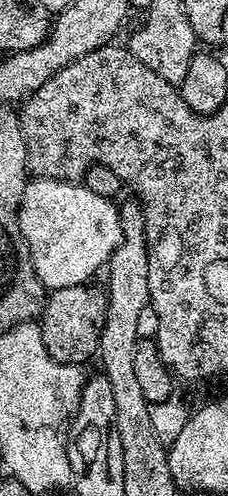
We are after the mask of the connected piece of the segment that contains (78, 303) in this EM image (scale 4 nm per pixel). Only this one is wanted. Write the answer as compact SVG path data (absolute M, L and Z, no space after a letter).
M95 285L65 287L50 291L46 297L46 306L42 308L40 326L44 337L44 349L56 361L86 365L99 354L102 326L105 323L107 292Z

